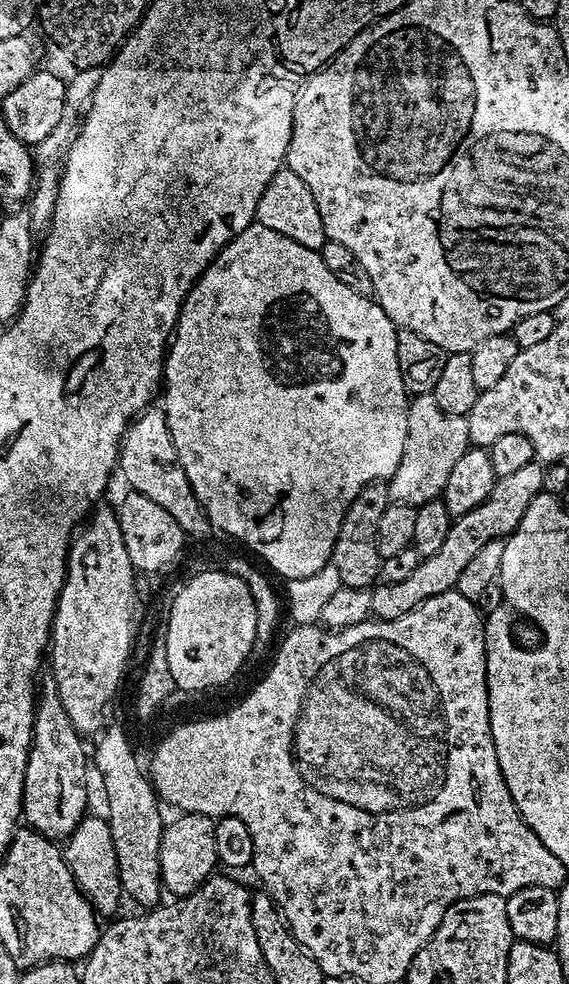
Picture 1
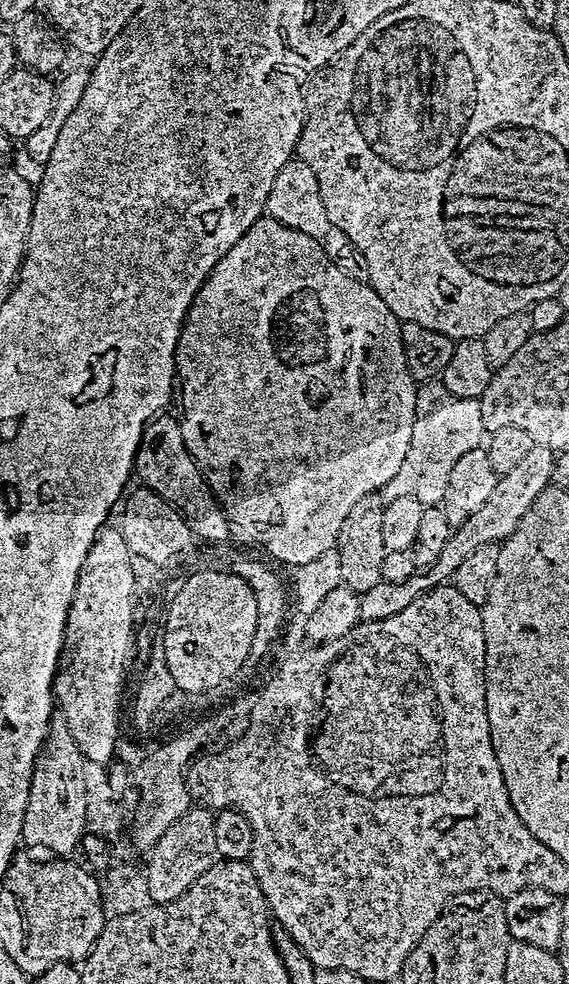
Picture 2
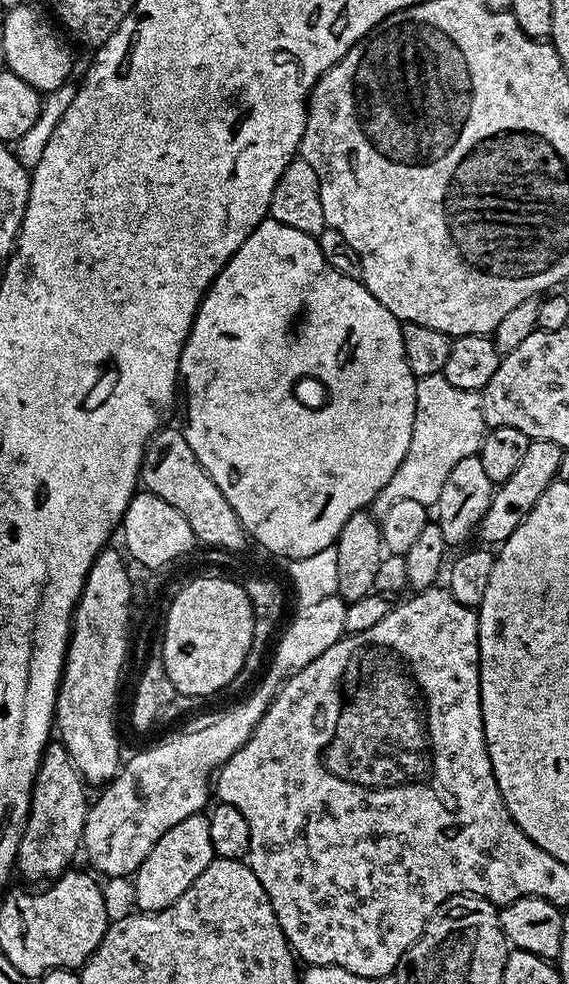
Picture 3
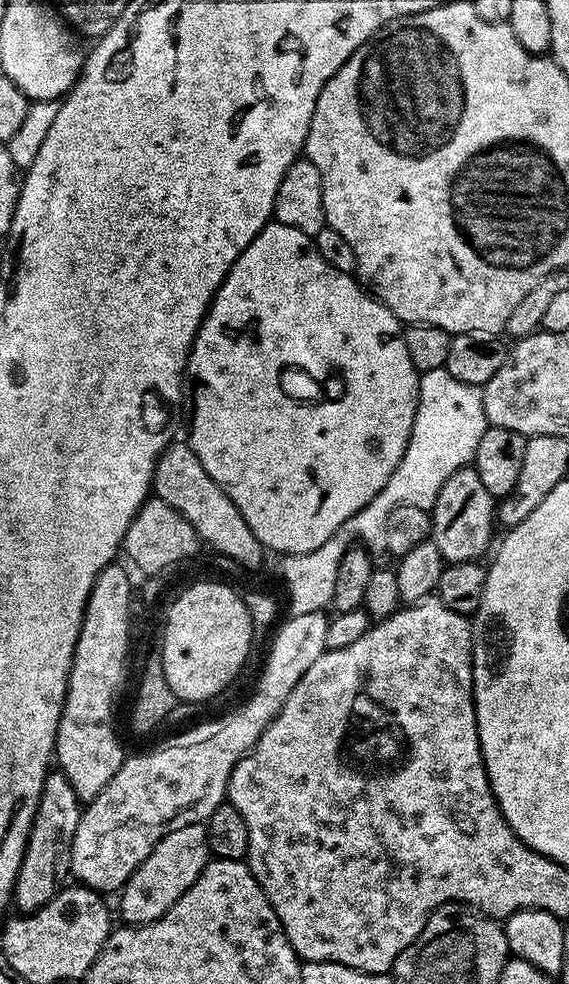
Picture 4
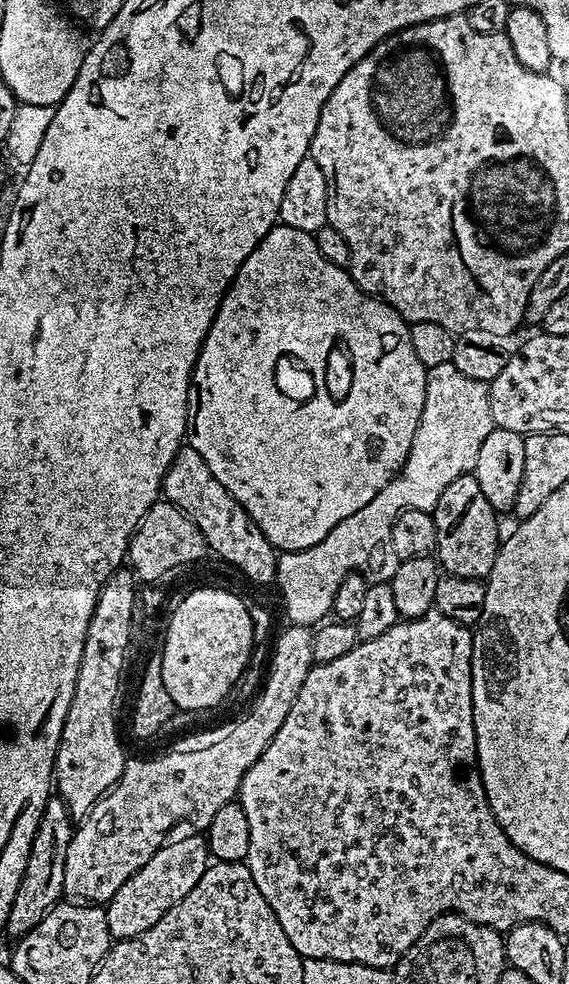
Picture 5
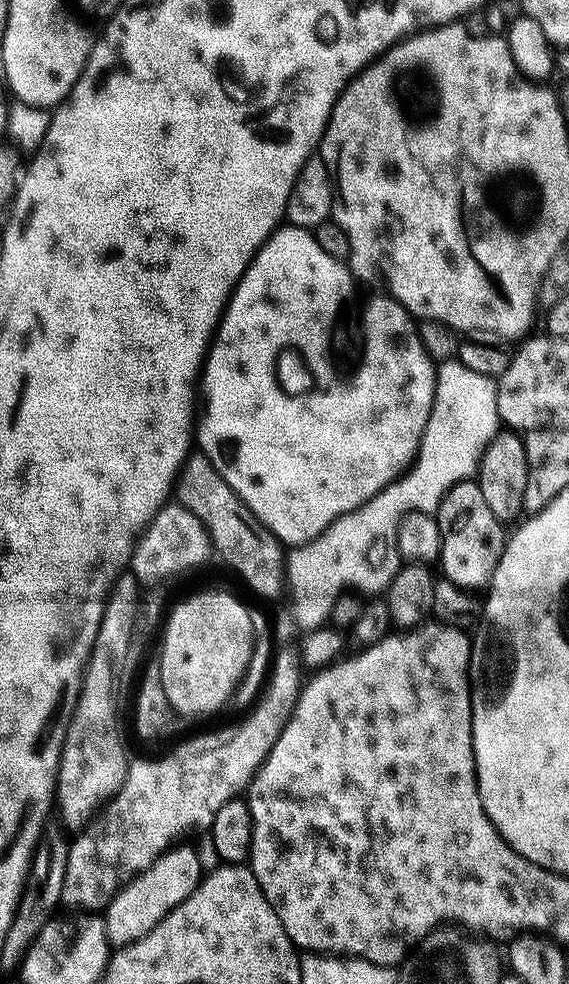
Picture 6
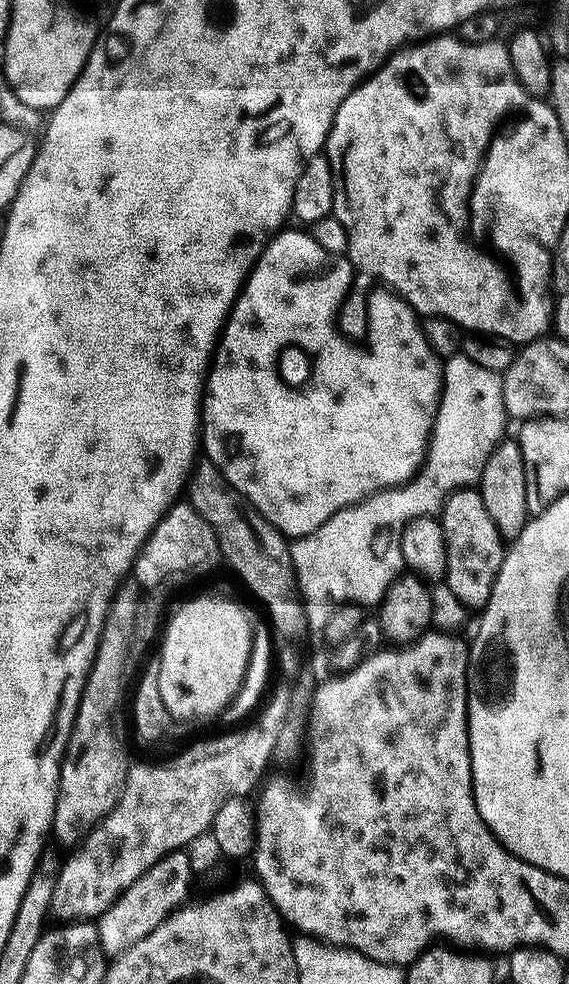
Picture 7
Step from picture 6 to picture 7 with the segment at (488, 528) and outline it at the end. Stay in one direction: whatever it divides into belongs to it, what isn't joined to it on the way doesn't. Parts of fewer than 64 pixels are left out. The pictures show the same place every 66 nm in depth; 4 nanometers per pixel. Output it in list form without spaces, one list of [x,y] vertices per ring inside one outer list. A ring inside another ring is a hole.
[[[475,487],[462,488],[453,492],[445,500],[438,516],[444,528],[446,542],[446,570],[444,580],[449,590],[464,604],[465,609],[483,609],[487,604],[496,576],[506,555],[506,541],[498,534],[494,526],[494,518],[486,511],[486,502],[482,502],[479,491]]]

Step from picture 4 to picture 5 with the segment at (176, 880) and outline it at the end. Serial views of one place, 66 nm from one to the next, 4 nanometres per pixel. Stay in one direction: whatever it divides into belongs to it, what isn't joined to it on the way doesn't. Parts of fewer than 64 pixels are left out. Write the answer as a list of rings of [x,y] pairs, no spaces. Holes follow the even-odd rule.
[[[203,835],[184,836],[181,840],[169,839],[130,879],[114,894],[106,905],[108,929],[113,941],[129,940],[154,926],[170,906],[182,902],[194,886],[198,886],[198,878],[208,869],[210,853],[208,841]]]

